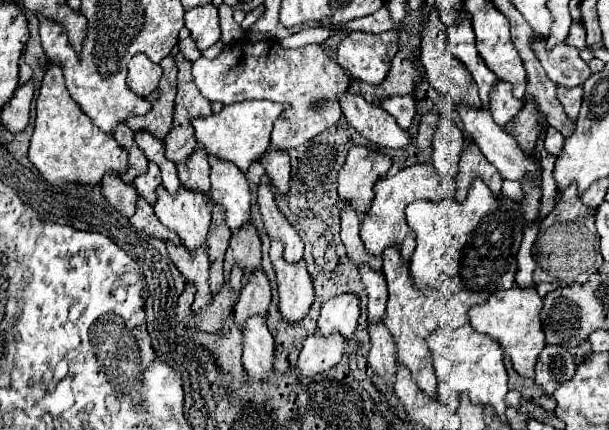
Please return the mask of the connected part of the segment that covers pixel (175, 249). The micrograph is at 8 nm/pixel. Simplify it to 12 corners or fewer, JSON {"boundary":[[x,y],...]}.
{"boundary":[[167,242],[167,254],[197,288],[193,312],[209,304],[207,250]]}

